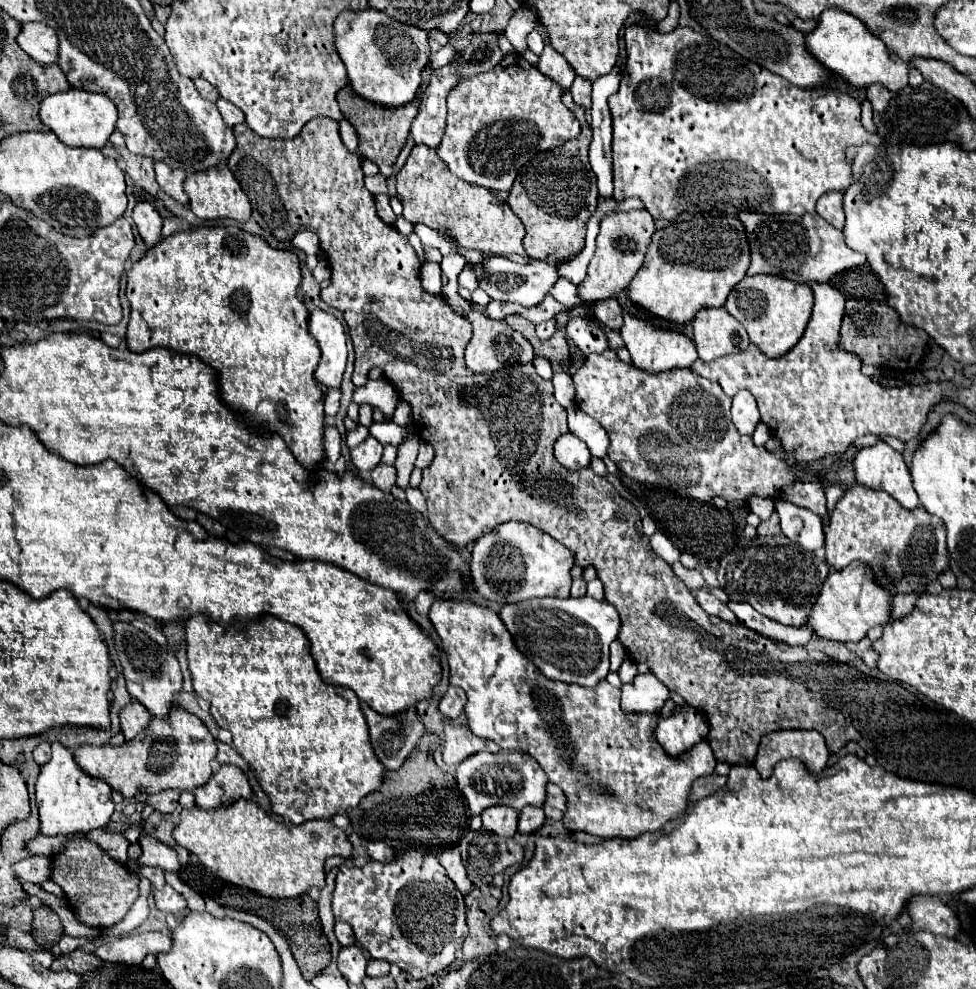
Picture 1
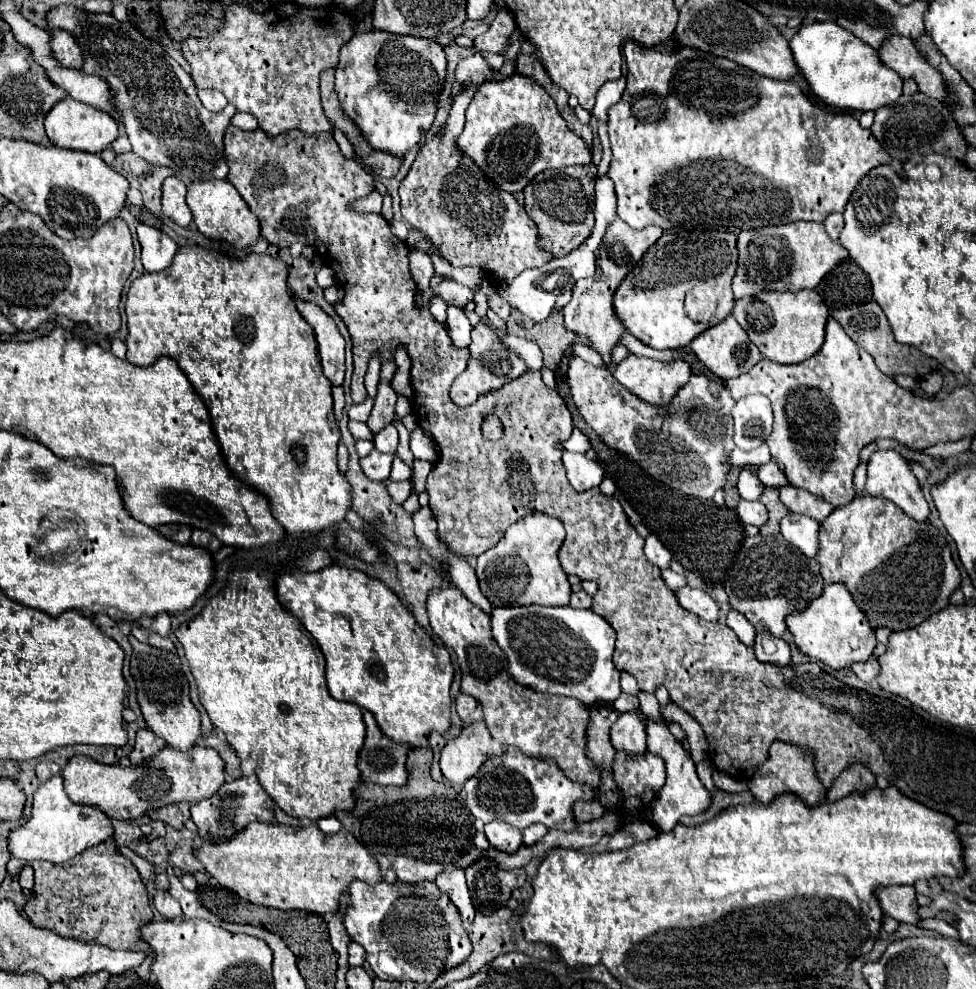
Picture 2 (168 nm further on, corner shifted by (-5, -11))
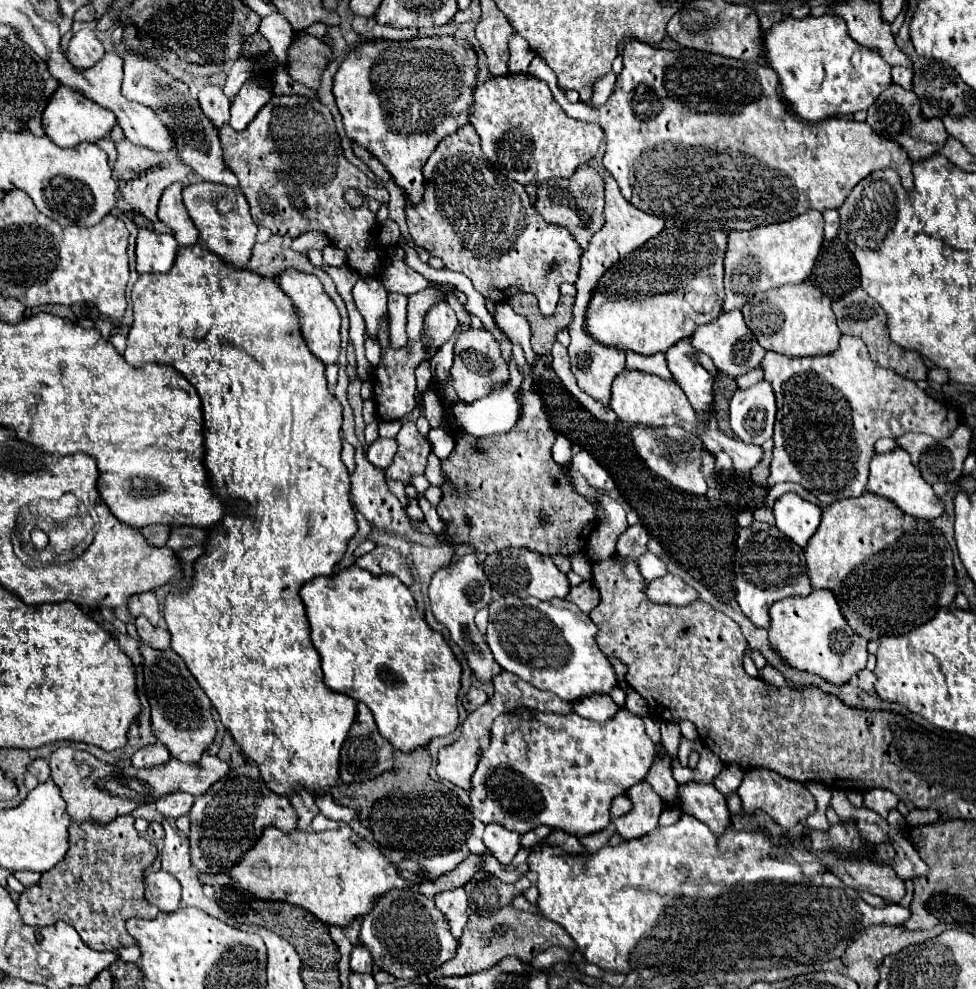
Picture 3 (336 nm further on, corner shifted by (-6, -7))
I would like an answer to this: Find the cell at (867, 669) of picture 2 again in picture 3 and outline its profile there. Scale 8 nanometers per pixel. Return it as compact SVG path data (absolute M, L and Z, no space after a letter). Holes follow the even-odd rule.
M862 670L862 672L856 674L856 682L862 690L872 690L874 682L876 682L876 676L870 670Z

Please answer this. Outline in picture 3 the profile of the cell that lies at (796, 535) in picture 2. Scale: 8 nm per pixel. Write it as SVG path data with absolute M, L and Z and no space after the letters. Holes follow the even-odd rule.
M796 494L782 496L772 510L776 516L778 530L786 534L790 540L794 540L796 544L800 544L802 548L816 532L822 514L822 510L816 504L810 504Z

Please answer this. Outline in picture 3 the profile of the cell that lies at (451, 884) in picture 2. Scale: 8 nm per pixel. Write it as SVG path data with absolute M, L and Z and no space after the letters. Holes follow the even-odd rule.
M460 886L460 888L448 890L448 892L440 892L440 894L436 894L434 902L444 912L444 916L448 918L452 934L456 938L460 938L462 930L468 922L468 896L466 896L464 888Z

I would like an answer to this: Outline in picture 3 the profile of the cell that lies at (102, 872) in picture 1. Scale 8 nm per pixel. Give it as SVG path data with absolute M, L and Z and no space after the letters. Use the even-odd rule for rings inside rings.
M118 816L108 824L94 820L72 822L68 828L68 856L56 868L42 872L36 886L20 894L18 910L24 924L48 926L64 920L74 926L80 938L96 950L120 950L136 946L126 930L130 918L154 918L158 910L144 896L144 870L156 860L158 848L140 836L132 816Z

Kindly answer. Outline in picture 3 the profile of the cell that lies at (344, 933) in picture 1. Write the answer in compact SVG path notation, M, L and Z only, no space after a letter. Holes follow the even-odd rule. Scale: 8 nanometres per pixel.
M358 944L354 950L352 950L352 956L350 956L350 966L354 972L372 972L372 958L368 954L368 950Z

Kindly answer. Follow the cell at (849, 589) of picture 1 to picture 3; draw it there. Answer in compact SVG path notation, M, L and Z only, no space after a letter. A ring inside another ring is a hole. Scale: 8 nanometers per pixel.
M814 590L810 596L792 596L792 598L784 598L776 604L772 604L770 608L770 618L772 618L772 624L770 624L770 644L780 652L780 656L792 666L792 668L800 668L800 670L808 670L808 672L814 672L822 678L826 678L828 682L832 684L844 684L848 682L856 672L864 670L866 668L866 656L868 656L868 650L866 650L866 644L868 640L864 640L860 634L856 634L850 626L848 626L848 620L844 618L842 610L840 610L840 604L834 596L834 592L830 590Z

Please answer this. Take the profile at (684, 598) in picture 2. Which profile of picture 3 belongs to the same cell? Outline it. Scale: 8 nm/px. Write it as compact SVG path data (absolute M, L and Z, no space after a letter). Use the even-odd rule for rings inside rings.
M666 574L664 578L648 582L648 598L658 604L672 604L672 606L688 606L700 600L700 594L680 580L678 576Z

